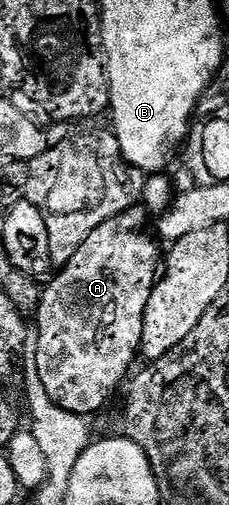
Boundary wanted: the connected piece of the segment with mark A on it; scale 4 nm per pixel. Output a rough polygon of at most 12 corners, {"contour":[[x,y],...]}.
{"contour":[[131,207],[49,278],[32,368],[85,419],[127,380],[160,276]]}

